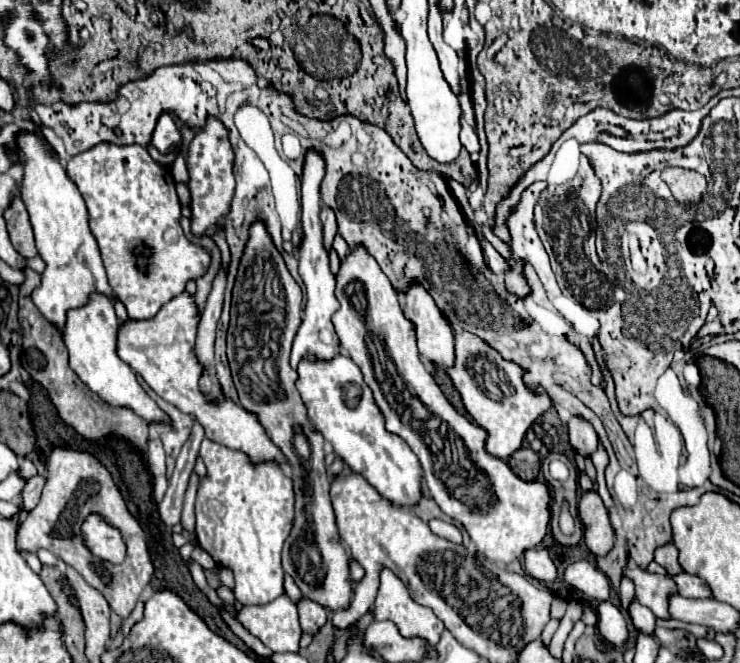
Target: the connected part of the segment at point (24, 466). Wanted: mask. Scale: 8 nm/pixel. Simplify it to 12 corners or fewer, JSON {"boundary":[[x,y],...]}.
{"boundary":[[21,458],[19,478],[29,480],[37,468],[29,458]]}

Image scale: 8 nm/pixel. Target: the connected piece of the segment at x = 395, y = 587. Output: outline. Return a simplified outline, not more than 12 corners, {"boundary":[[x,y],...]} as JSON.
{"boundary":[[391,570],[381,572],[375,620],[403,638],[439,642],[445,624],[411,600]]}

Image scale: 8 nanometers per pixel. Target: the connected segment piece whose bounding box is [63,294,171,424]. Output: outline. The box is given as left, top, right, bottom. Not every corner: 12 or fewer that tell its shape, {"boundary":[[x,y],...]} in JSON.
{"boundary":[[111,300],[67,314],[69,364],[87,388],[147,424],[171,418],[117,356]]}

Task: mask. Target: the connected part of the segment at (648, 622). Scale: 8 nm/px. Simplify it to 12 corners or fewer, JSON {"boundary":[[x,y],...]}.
{"boundary":[[637,600],[629,606],[635,628],[653,636],[655,616]]}

